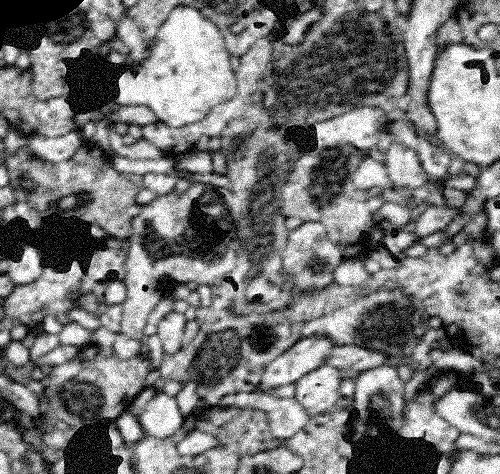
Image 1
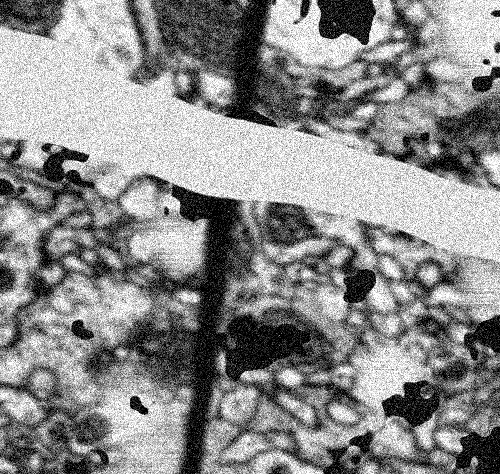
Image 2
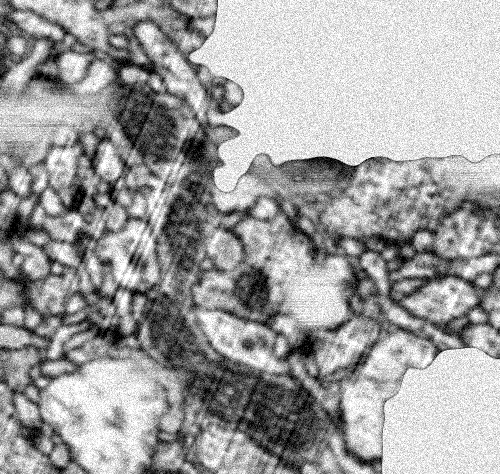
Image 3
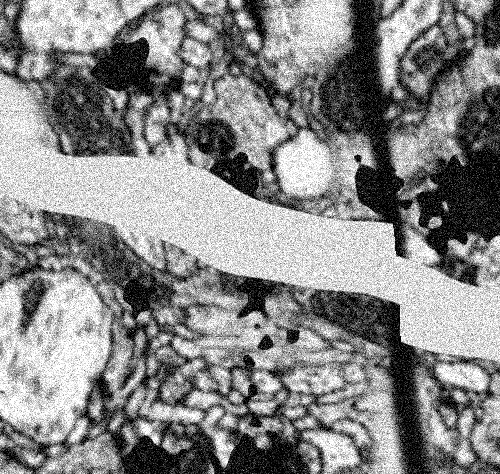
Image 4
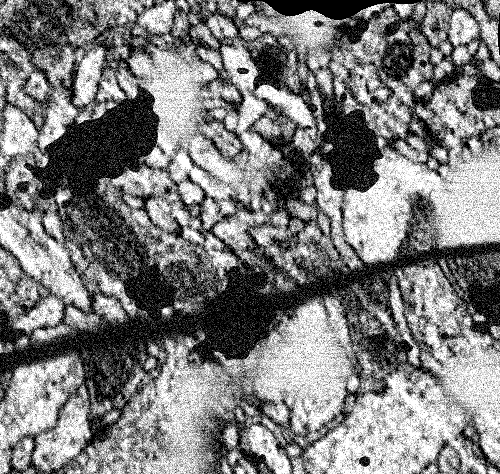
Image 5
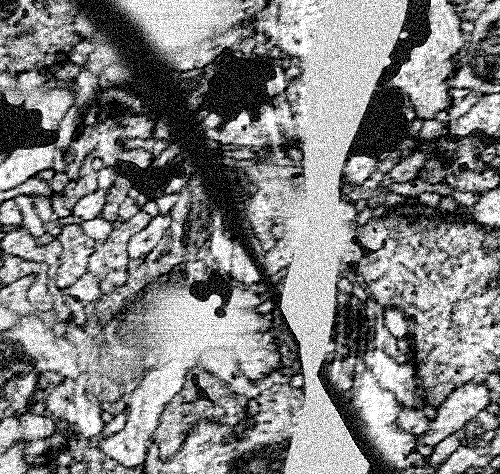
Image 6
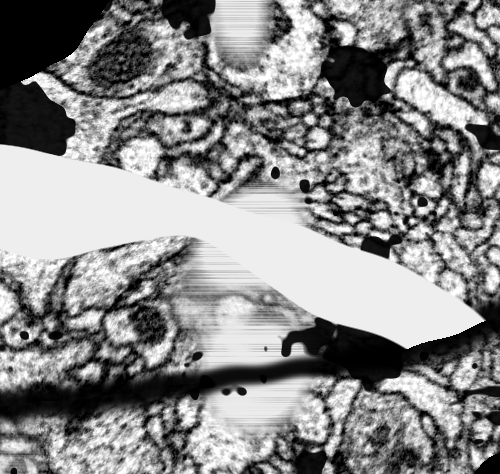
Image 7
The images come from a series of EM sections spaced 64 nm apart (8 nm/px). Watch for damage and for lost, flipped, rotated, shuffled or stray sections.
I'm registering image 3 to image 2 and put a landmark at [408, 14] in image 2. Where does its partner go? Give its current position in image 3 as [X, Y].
[28, 401]

